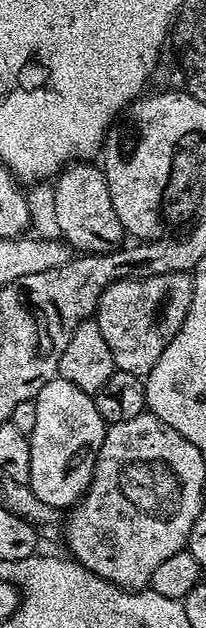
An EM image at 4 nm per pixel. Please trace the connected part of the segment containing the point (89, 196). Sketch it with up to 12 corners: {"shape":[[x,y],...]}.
{"shape":[[80,160],[55,179],[59,237],[84,254],[125,241],[104,171]]}

